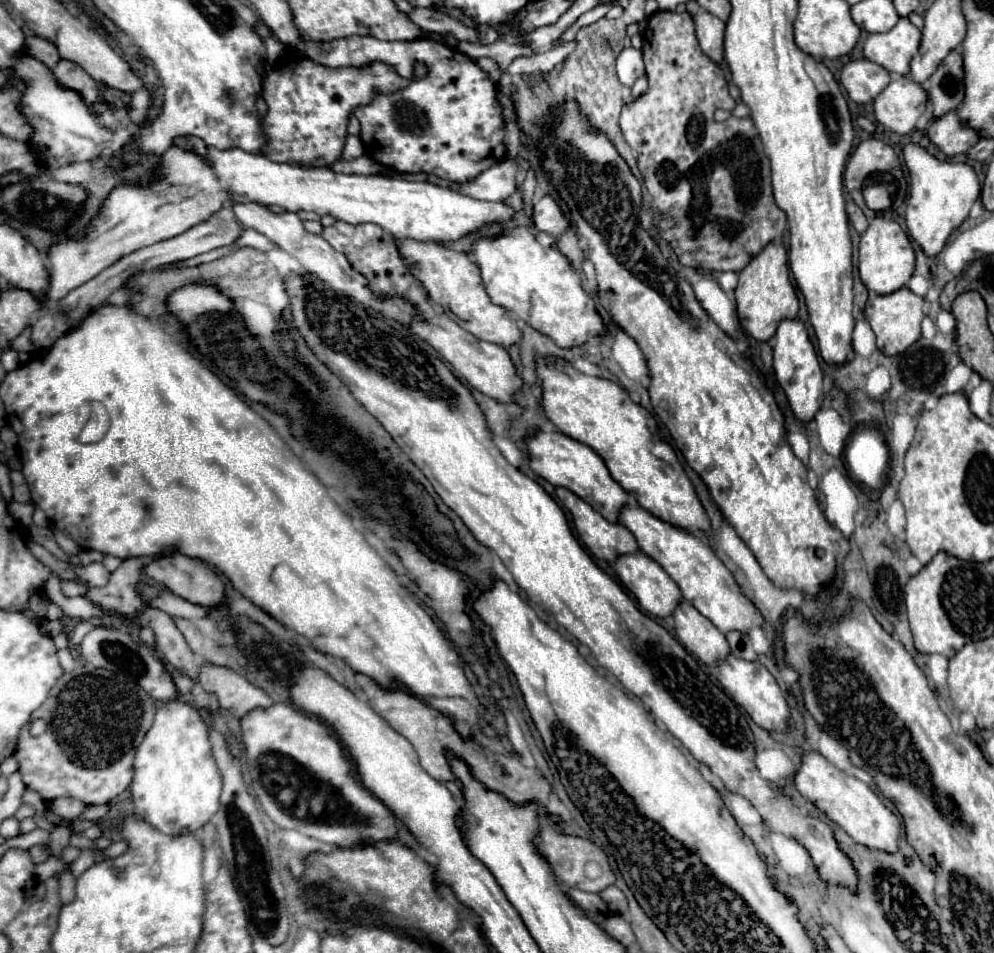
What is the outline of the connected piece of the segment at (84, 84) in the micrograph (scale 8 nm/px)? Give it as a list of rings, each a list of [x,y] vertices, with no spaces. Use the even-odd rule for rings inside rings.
[[[61,60],[55,68],[53,74],[57,76],[61,86],[79,90],[79,94],[83,94],[83,100],[87,104],[93,104],[99,98],[99,84],[75,62],[71,60]]]

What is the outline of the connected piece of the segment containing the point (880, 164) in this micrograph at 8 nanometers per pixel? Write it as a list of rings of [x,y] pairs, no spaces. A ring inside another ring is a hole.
[[[869,138],[869,140],[861,142],[855,148],[855,152],[851,154],[851,158],[847,162],[847,168],[845,168],[845,188],[869,220],[875,218],[875,212],[871,212],[865,206],[863,194],[861,194],[861,184],[865,182],[865,178],[869,174],[885,172],[885,170],[897,174],[897,186],[905,184],[901,162],[899,162],[897,154],[893,152],[893,148],[889,144],[885,144],[881,140],[875,140],[875,138]]]

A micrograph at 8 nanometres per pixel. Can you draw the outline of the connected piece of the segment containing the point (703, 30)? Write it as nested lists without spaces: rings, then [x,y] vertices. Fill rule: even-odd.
[[[701,10],[693,16],[695,22],[695,34],[701,44],[701,50],[719,64],[723,60],[723,36],[725,36],[725,22],[721,22],[717,16]]]

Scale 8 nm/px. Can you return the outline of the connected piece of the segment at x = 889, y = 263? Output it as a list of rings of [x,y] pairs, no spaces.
[[[877,216],[871,220],[867,232],[861,236],[859,244],[859,276],[867,290],[875,294],[891,294],[907,286],[915,270],[915,252],[907,234],[899,228],[897,222]]]

